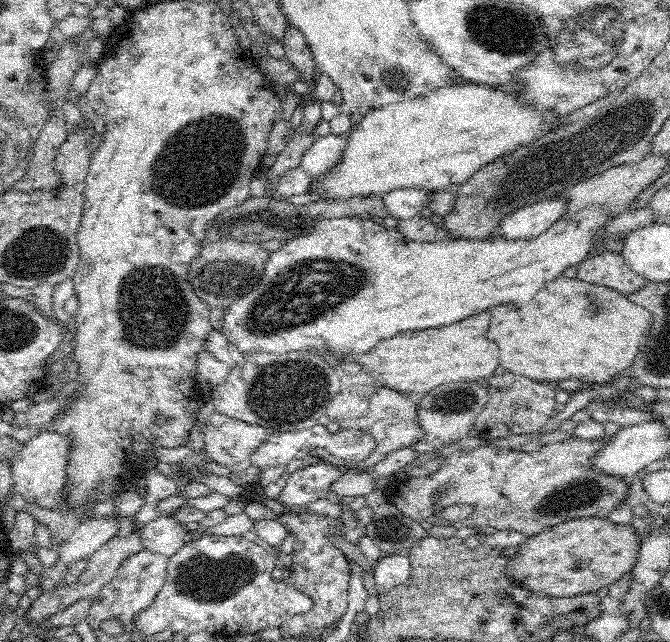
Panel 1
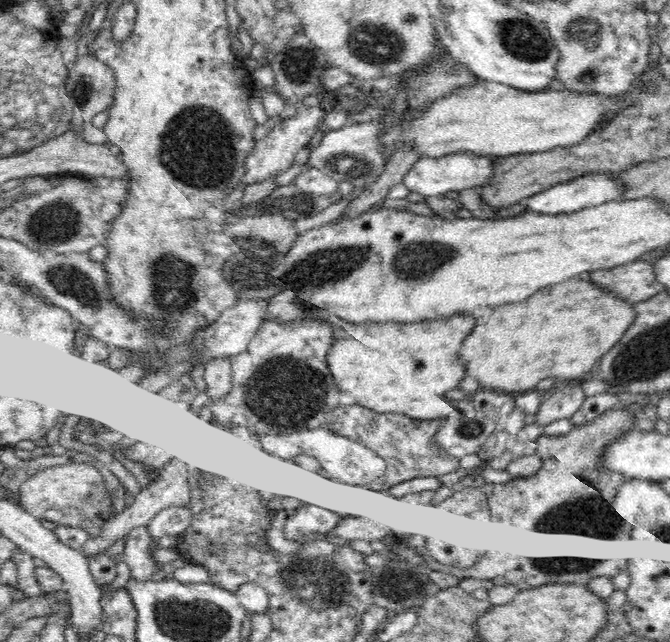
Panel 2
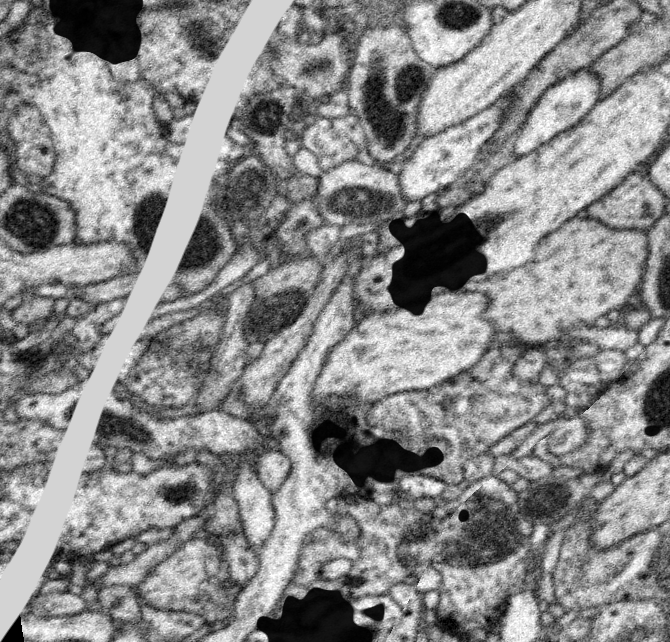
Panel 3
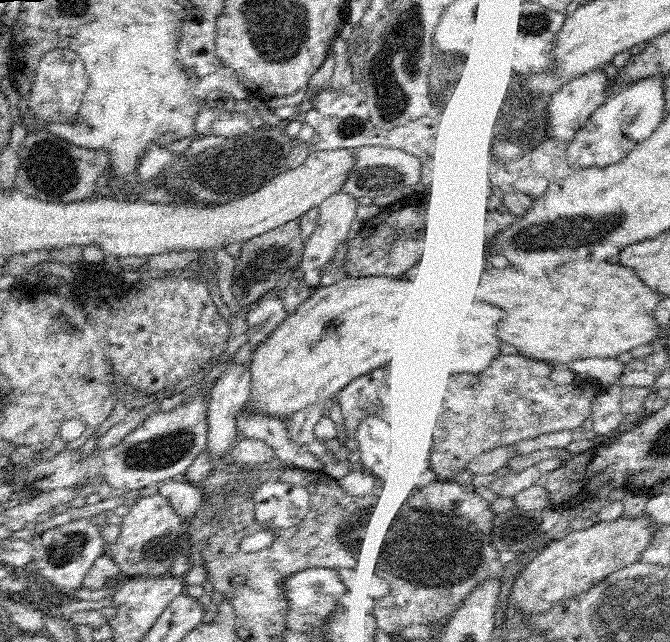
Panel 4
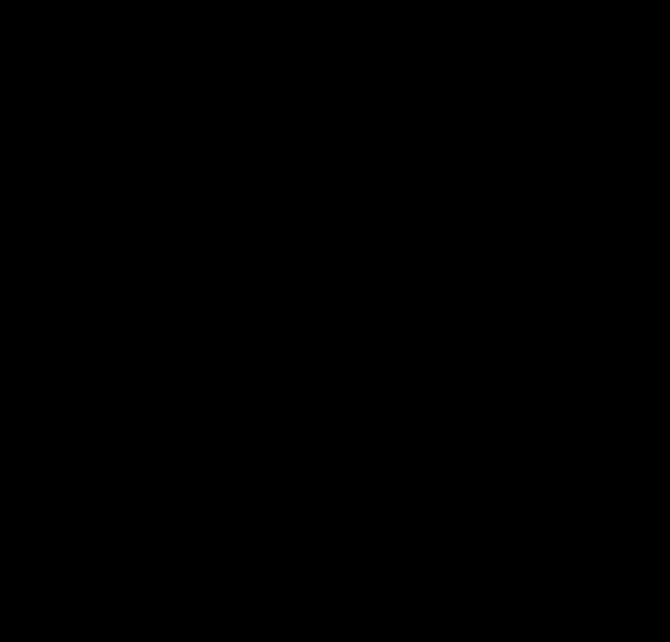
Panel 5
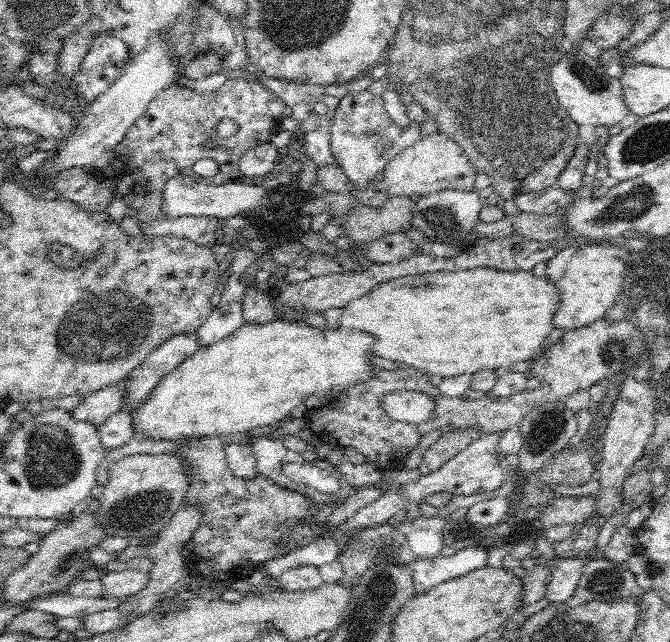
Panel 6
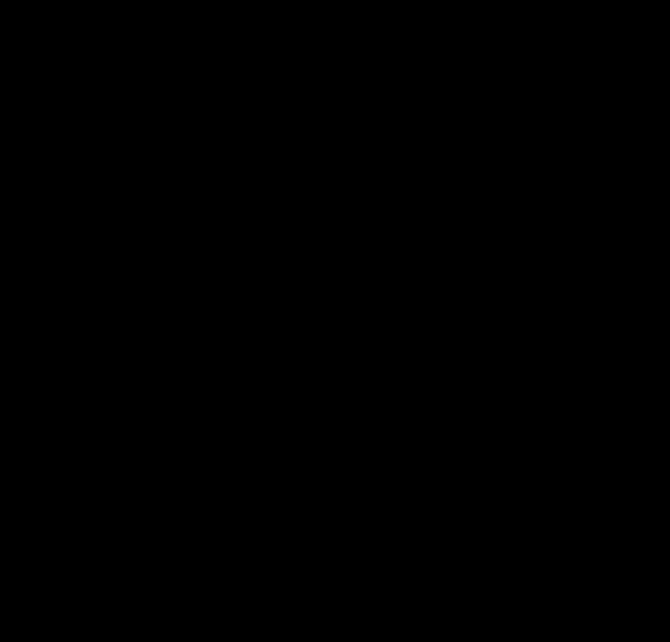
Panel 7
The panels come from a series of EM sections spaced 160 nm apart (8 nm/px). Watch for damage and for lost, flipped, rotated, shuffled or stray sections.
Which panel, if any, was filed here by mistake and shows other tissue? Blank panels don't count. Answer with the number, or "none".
none

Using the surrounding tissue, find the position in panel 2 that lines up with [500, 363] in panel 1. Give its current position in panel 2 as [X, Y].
[481, 369]

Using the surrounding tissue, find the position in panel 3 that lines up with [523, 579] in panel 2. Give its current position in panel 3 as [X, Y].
[641, 447]

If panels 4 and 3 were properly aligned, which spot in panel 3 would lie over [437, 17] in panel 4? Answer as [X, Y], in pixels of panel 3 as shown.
[431, 25]

